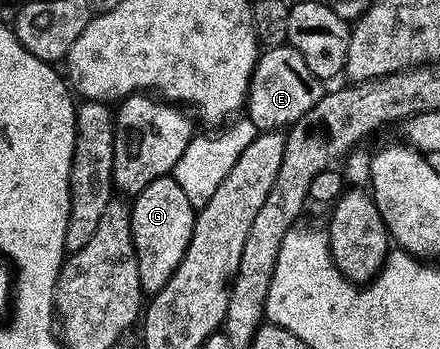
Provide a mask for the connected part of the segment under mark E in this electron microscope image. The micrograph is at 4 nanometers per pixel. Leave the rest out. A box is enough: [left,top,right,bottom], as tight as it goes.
[246,46,325,130]

